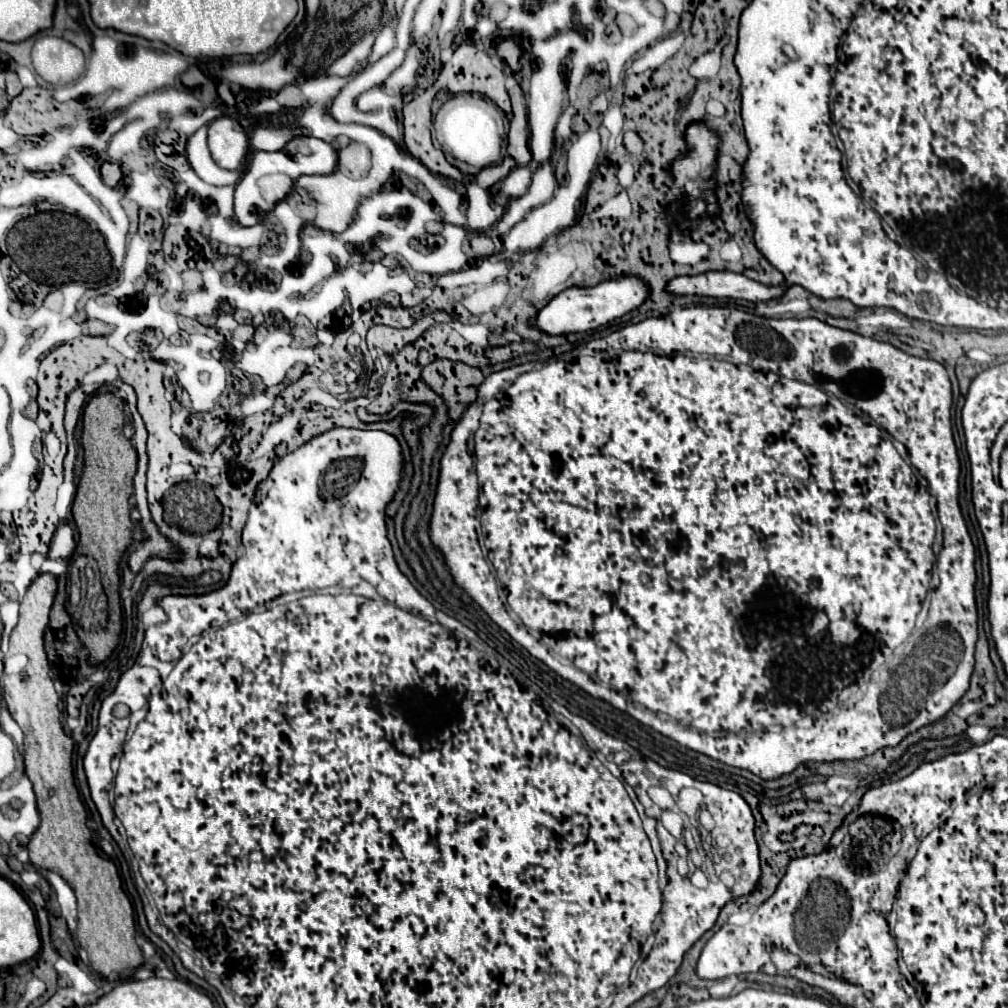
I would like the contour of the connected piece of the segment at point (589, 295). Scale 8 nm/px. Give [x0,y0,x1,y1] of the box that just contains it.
[531,277,647,335]

